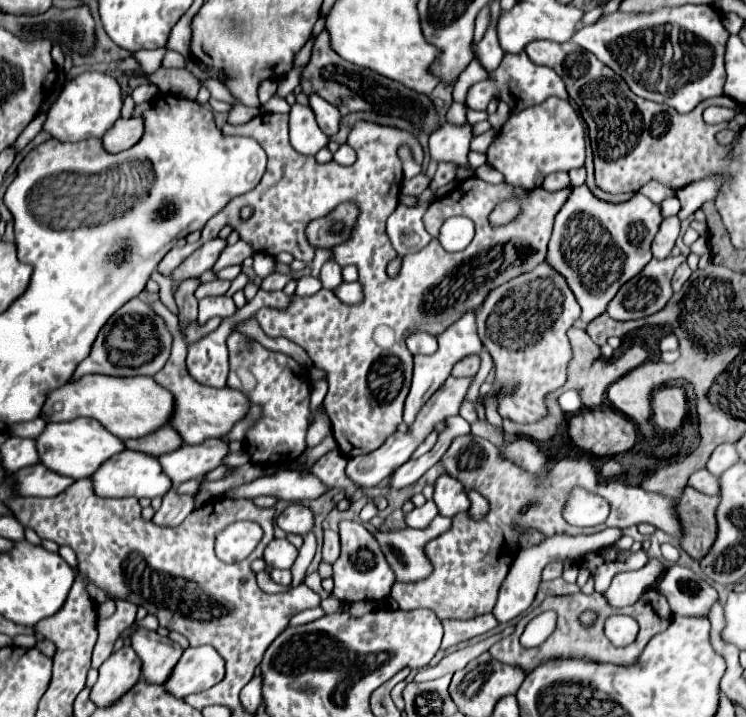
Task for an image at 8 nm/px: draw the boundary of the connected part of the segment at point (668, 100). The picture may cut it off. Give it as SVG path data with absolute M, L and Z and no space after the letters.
M681 5L681 7L663 7L655 13L613 13L609 17L599 19L593 25L579 29L573 35L573 41L599 57L607 67L611 67L617 75L625 79L629 89L649 101L665 103L677 109L679 113L689 113L701 101L709 97L723 95L725 85L725 43L727 29L721 23L721 13L709 5Z

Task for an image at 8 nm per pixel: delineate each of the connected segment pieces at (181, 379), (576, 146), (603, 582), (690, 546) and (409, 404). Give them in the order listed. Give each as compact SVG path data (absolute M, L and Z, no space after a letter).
M153 303L153 311L159 313L171 335L173 335L173 351L171 351L171 357L169 361L165 363L165 367L161 371L157 371L153 375L155 383L159 383L161 387L165 387L167 391L171 391L173 399L175 399L175 407L173 407L173 417L169 417L167 425L171 429L175 429L183 443L187 445L197 445L209 437L223 437L225 433L229 433L229 429L245 417L245 413L249 411L249 401L243 393L235 391L235 389L229 389L229 387L223 387L223 389L213 389L213 387L205 387L201 383L197 383L189 371L187 371L187 365L185 365L185 357L187 357L187 343L183 339L183 333L179 329L179 319L161 303Z
M549 97L541 105L511 115L487 151L487 163L503 173L507 185L519 189L541 187L549 173L579 169L583 161L584 123L572 104L559 97Z
M607 545L601 547L599 551L583 555L579 559L579 567L587 567L591 571L591 575L595 577L595 591L603 594L617 573L638 570L647 561L648 557L643 549L633 553L617 549L615 545Z
M691 487L675 501L677 519L681 521L681 547L693 559L701 559L713 545L717 537L717 521L713 517L717 507L717 497L703 495Z
M463 313L453 325L449 325L441 335L439 335L439 349L433 355L413 355L413 379L411 379L411 389L409 397L405 399L405 413L403 421L413 423L419 409L427 403L427 399L443 385L443 381L451 375L453 365L461 359L467 357L469 353L481 353L483 345L477 335L477 325L473 313Z

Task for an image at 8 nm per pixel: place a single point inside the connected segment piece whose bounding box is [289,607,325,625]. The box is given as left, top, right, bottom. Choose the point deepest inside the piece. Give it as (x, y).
(310, 615)

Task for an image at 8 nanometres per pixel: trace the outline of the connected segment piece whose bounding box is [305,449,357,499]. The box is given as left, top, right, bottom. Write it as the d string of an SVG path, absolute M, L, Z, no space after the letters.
M335 449L331 453L323 455L321 459L317 459L313 465L307 465L305 471L319 477L327 487L341 487L341 491L346 493L346 498L351 499L349 496L353 495L357 487L345 475L347 461L349 459L339 449Z

